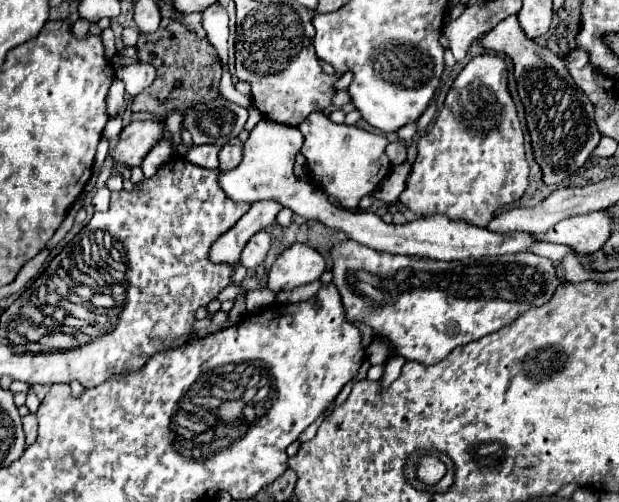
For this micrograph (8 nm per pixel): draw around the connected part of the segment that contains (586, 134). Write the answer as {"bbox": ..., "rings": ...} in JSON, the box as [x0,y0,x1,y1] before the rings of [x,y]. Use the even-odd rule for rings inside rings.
{"bbox":[480,16,600,186],"rings":[[[516,16],[504,18],[498,26],[482,36],[480,44],[486,50],[504,52],[512,58],[518,94],[526,110],[526,126],[532,138],[534,158],[542,170],[542,182],[546,186],[562,184],[562,180],[570,178],[588,162],[590,154],[600,142],[600,132],[594,124],[592,102],[572,80],[564,66],[564,60],[552,54],[548,48],[538,46],[534,40],[530,40],[522,32]]]}

